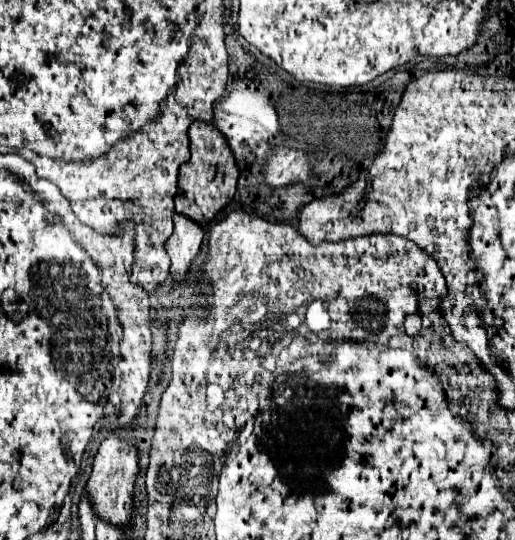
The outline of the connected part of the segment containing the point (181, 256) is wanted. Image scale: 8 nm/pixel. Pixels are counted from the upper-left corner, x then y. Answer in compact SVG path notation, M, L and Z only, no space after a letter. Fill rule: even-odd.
M174 216L174 232L166 242L168 256L172 260L172 280L186 282L190 278L190 266L200 252L204 230L200 224L188 220L186 216Z

